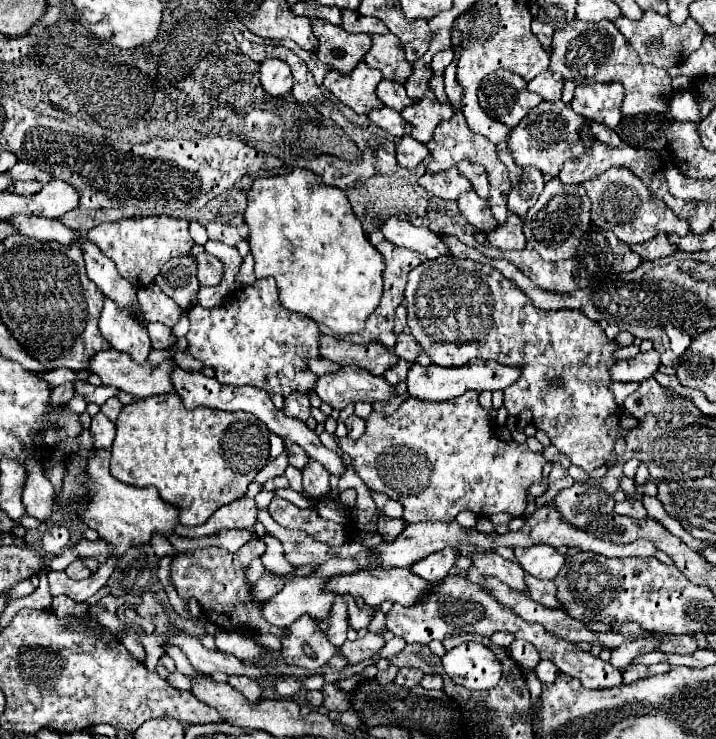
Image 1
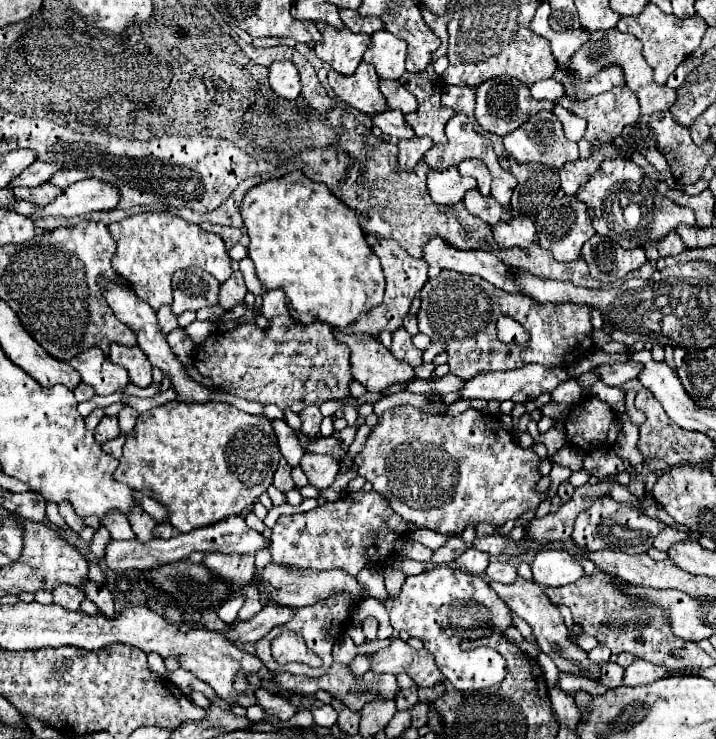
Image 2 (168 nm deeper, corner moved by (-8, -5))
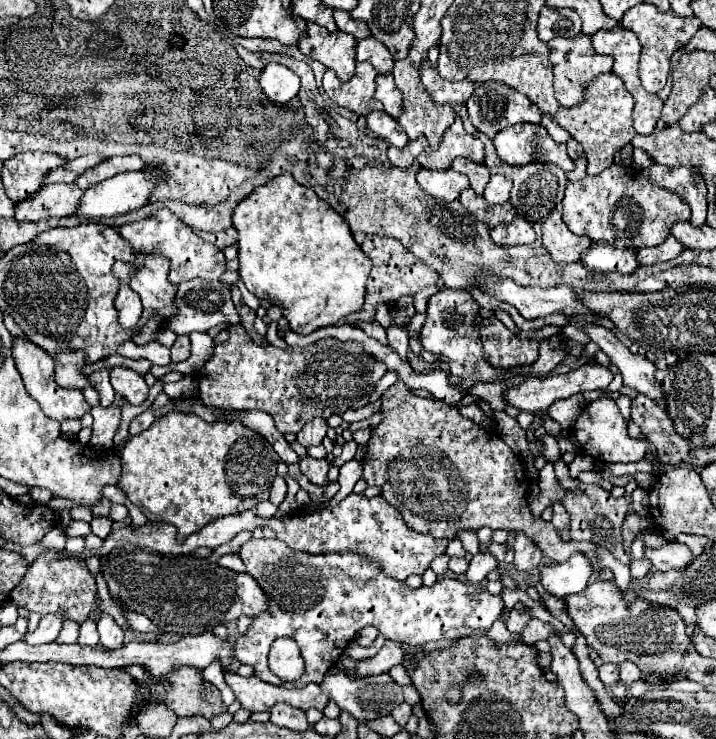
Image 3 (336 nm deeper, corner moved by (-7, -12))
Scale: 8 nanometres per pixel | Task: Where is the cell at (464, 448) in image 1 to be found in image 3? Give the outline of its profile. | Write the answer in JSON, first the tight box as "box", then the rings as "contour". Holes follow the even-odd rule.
{"box":[361,384,603,572],"contour":[[[393,384],[383,396],[381,396],[381,408],[383,408],[383,420],[373,430],[371,440],[367,444],[365,458],[361,460],[363,466],[363,480],[369,486],[381,488],[381,494],[385,490],[385,500],[395,506],[409,528],[413,528],[419,534],[429,534],[433,538],[455,538],[463,530],[477,532],[483,526],[489,526],[491,530],[517,530],[525,532],[527,536],[535,538],[535,544],[543,548],[545,556],[553,562],[567,562],[575,552],[585,554],[591,560],[593,572],[601,572],[603,566],[599,562],[595,544],[591,542],[565,542],[561,540],[557,528],[551,522],[543,522],[541,518],[535,520],[529,512],[527,504],[527,478],[523,464],[517,454],[501,440],[501,436],[495,430],[481,428],[473,420],[459,414],[457,408],[447,408],[447,404],[439,404],[427,398],[413,396],[405,384]]]}

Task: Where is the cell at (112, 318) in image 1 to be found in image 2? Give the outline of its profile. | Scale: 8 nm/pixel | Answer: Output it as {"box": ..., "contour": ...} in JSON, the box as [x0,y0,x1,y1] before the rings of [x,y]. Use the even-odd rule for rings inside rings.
{"box":[110,343,152,387],"contour":[[[112,343],[110,359],[112,359],[112,363],[128,369],[130,383],[134,383],[138,387],[148,387],[152,383],[152,365],[146,359],[146,355],[138,349],[138,345],[122,347],[118,343]]]}

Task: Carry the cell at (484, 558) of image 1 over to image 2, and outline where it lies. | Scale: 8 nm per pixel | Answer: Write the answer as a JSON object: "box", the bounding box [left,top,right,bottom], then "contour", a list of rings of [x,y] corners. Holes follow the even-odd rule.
{"box":[490,577,600,681],"contour":[[[522,577],[516,579],[516,583],[512,585],[502,585],[502,583],[496,583],[496,581],[490,581],[490,587],[504,599],[504,603],[516,613],[520,615],[530,627],[532,627],[532,633],[540,645],[540,649],[548,655],[548,653],[554,653],[550,655],[552,661],[556,663],[556,667],[560,669],[560,673],[568,673],[568,675],[580,675],[580,677],[586,677],[590,681],[600,681],[600,669],[596,669],[596,663],[592,663],[586,655],[586,651],[582,651],[578,645],[574,645],[570,641],[570,635],[568,635],[568,627],[564,625],[564,619],[558,611],[556,605],[552,605],[546,597],[546,593],[540,589],[540,585],[536,585],[534,581],[526,581]]]}

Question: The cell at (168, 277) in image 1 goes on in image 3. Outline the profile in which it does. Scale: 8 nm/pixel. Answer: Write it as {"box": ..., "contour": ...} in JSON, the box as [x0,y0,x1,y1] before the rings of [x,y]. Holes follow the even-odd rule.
{"box":[167,280,239,334],"contour":[[[187,280],[177,286],[175,294],[175,316],[167,320],[167,328],[177,332],[177,334],[191,334],[191,332],[207,332],[209,328],[229,322],[229,324],[239,324],[239,314],[237,308],[231,302],[231,288],[223,282],[207,282],[207,280]]]}

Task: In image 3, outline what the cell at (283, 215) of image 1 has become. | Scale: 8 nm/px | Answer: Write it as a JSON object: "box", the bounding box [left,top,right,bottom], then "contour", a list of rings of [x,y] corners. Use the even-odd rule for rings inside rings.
{"box":[233,174,371,334],"contour":[[[279,174],[265,186],[255,188],[233,212],[233,226],[239,232],[239,274],[249,292],[281,306],[283,317],[297,334],[311,334],[323,326],[343,324],[345,316],[359,312],[365,304],[365,288],[371,272],[371,258],[355,242],[349,224],[311,188],[293,180],[291,174]]]}

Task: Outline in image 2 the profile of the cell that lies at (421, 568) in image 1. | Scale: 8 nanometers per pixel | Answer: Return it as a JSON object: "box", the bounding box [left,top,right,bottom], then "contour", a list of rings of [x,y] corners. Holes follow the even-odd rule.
{"box":[456,549,490,575],"contour":[[[466,549],[458,559],[456,559],[456,567],[466,571],[466,573],[472,573],[472,575],[482,575],[486,571],[490,563],[490,557],[488,553],[482,553],[478,549]]]}

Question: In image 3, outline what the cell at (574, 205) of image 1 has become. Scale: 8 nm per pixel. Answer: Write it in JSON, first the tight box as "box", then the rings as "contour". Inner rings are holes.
{"box":[541,210,591,262],"contour":[[[555,210],[541,224],[541,230],[543,230],[543,246],[549,250],[555,262],[577,262],[583,250],[591,246],[591,240],[573,234],[563,222],[561,214]]]}

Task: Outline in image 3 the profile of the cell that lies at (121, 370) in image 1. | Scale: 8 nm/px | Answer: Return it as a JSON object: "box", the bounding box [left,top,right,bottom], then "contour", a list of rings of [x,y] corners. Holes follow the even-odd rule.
{"box":[53,350,91,390],"contour":[[[83,350],[75,352],[65,352],[65,354],[55,354],[53,356],[57,366],[55,366],[55,380],[63,388],[79,388],[83,390],[85,386],[91,386],[89,376],[83,374],[85,368],[85,358],[87,354]]]}

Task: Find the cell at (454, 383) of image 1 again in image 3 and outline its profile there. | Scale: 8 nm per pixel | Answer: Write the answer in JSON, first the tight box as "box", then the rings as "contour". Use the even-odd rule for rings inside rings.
{"box":[503,364,613,414],"contour":[[[583,364],[579,370],[573,370],[569,374],[559,374],[559,376],[547,376],[547,378],[533,378],[529,376],[521,384],[509,388],[503,392],[503,398],[507,404],[519,408],[521,412],[531,412],[537,414],[541,410],[547,410],[553,402],[569,398],[573,394],[585,392],[585,390],[607,390],[607,386],[613,380],[613,372],[601,364]]]}

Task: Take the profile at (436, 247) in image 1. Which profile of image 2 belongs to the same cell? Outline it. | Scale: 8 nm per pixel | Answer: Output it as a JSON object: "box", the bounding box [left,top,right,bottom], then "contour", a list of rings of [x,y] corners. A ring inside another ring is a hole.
{"box":[424,237,520,293],"contour":[[[434,237],[424,247],[424,259],[428,265],[438,265],[440,269],[452,269],[466,275],[478,275],[498,289],[504,289],[508,293],[520,293],[520,289],[516,289],[516,281],[512,281],[512,273],[516,269],[504,265],[488,251],[462,251],[450,247],[440,237]]]}

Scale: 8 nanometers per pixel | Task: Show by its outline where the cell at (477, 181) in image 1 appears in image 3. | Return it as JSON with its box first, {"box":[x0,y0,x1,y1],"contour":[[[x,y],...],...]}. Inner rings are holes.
{"box":[451,158,489,196],"contour":[[[459,158],[459,160],[453,160],[451,168],[459,174],[465,174],[471,182],[471,188],[483,196],[483,190],[487,188],[487,182],[489,182],[489,168],[485,164],[475,164],[473,160],[467,160],[467,158]]]}

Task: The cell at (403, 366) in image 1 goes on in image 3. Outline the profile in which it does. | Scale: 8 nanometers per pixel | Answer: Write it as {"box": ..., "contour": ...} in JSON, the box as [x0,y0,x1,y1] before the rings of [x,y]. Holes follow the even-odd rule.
{"box":[408,349,440,372],"contour":[[[409,349],[408,355],[409,363],[415,372],[423,372],[424,370],[436,370],[440,369],[440,362],[428,363],[423,360],[422,357],[414,355],[414,352]]]}

